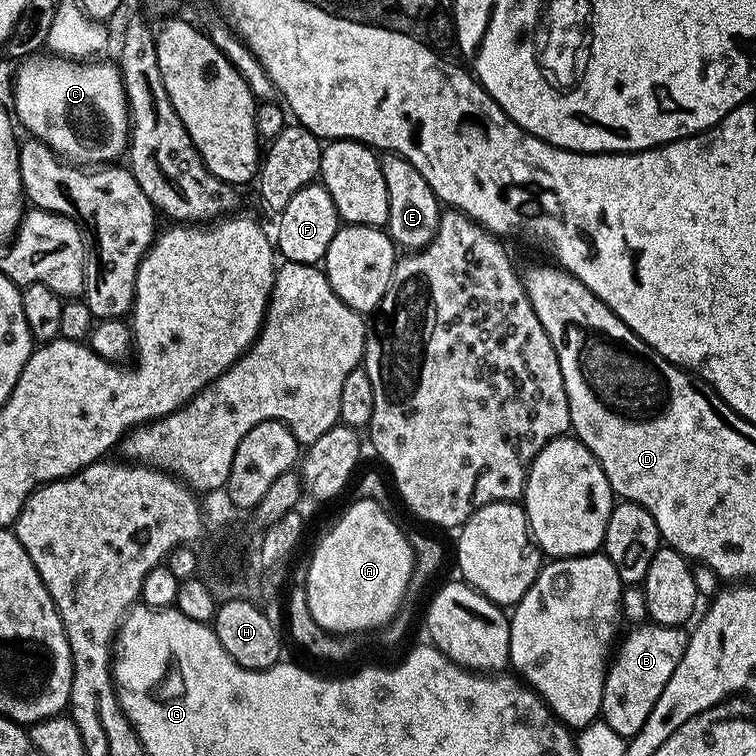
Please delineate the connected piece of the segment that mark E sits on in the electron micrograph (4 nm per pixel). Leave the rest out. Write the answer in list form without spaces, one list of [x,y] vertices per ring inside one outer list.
[[[395,154],[383,157],[382,167],[386,178],[388,195],[388,223],[386,231],[393,244],[400,250],[419,250],[432,241],[440,225],[442,205],[437,200],[426,178],[406,162],[406,158]]]

